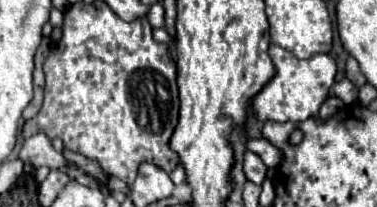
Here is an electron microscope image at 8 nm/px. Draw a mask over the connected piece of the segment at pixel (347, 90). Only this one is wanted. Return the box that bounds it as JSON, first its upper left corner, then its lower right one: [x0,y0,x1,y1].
[330,78,358,104]

